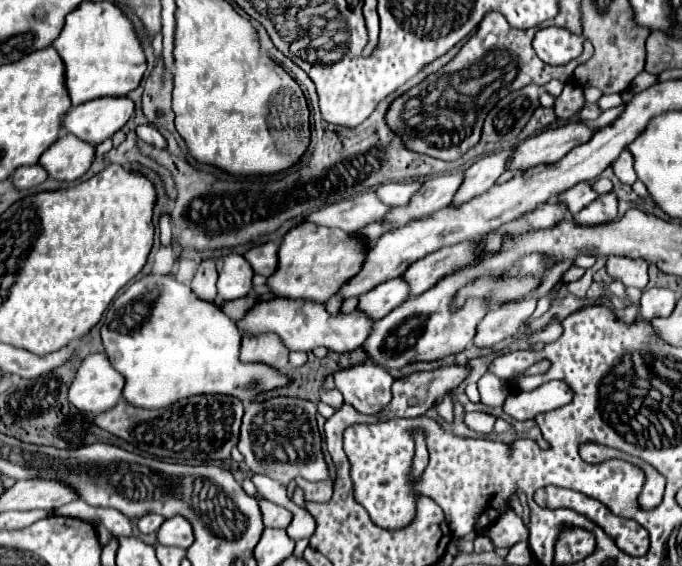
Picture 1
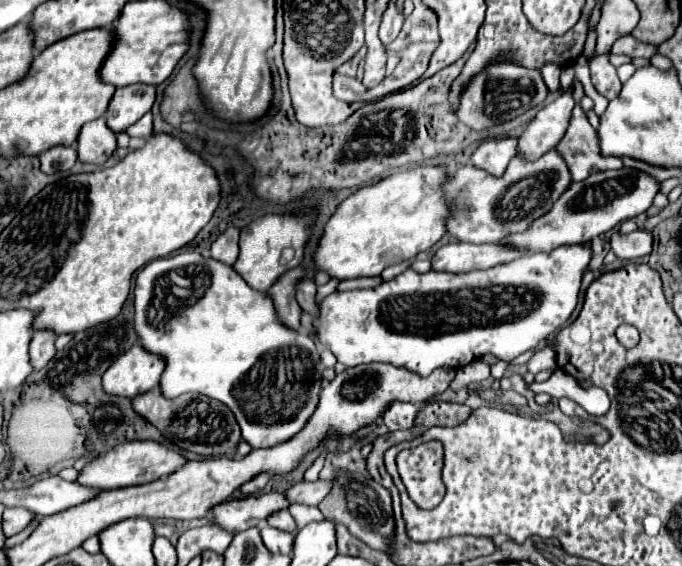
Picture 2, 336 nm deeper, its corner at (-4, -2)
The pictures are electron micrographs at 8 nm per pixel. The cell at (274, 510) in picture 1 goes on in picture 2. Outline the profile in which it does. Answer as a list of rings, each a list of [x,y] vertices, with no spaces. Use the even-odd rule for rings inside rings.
[[[316,480],[316,482],[298,482],[288,492],[286,498],[290,502],[302,502],[310,506],[318,506],[324,496],[332,490],[334,480]]]

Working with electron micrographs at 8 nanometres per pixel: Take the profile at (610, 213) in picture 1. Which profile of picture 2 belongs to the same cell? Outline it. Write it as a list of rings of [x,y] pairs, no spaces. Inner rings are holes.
[[[574,244],[574,246],[560,246],[552,252],[528,252],[524,254],[522,258],[510,262],[510,264],[500,264],[500,266],[494,266],[494,268],[488,268],[488,270],[476,270],[470,272],[458,272],[458,274],[450,274],[450,272],[426,272],[426,274],[418,274],[414,270],[406,270],[404,274],[396,276],[394,280],[388,280],[388,282],[382,282],[378,288],[368,288],[368,290],[346,290],[346,292],[334,292],[330,296],[326,296],[320,304],[320,318],[318,318],[318,326],[316,326],[316,338],[318,342],[328,348],[336,358],[338,362],[342,362],[344,366],[358,366],[358,364],[370,364],[370,362],[386,362],[386,364],[392,364],[396,368],[404,368],[408,372],[414,372],[418,376],[428,376],[432,370],[436,368],[462,368],[466,364],[470,364],[472,360],[478,360],[482,358],[484,354],[494,354],[496,358],[504,360],[504,362],[510,362],[514,358],[518,358],[520,354],[536,348],[542,340],[546,340],[556,328],[564,326],[570,318],[570,314],[574,312],[576,304],[578,304],[578,292],[580,292],[580,282],[582,282],[582,274],[586,272],[588,268],[588,262],[590,262],[590,256],[592,256],[592,250],[586,248],[586,246],[580,246],[580,244]]]

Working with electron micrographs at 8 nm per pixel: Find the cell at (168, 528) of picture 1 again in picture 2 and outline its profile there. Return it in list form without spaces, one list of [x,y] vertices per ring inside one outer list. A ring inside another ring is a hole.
[[[268,492],[258,496],[246,496],[242,500],[228,500],[216,506],[210,516],[214,524],[220,524],[226,530],[240,532],[246,528],[262,526],[268,516],[274,512],[286,510],[290,502],[286,500],[284,492]]]

